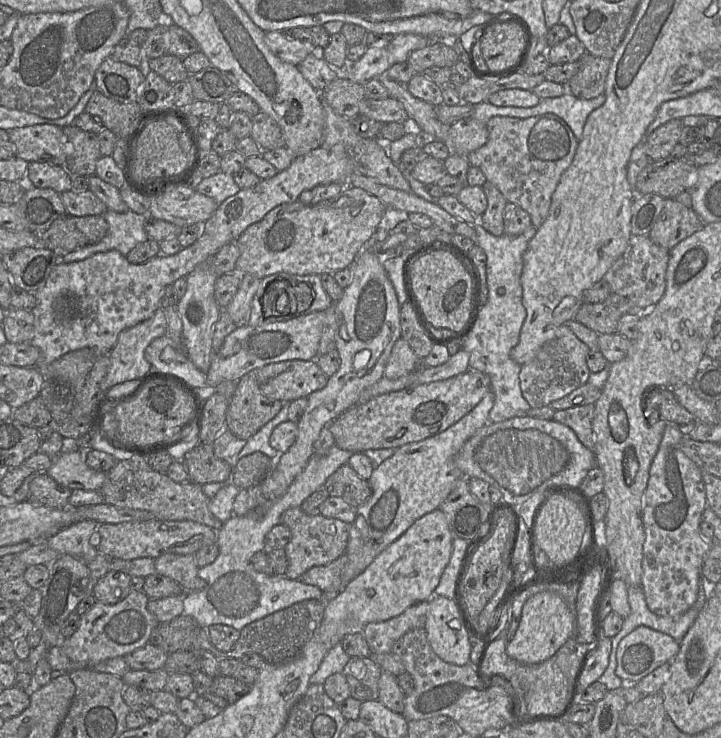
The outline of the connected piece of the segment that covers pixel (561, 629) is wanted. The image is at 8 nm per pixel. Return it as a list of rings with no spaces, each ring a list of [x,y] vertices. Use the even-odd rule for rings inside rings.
[[[539,592],[525,602],[519,626],[506,647],[506,653],[520,663],[538,664],[551,658],[574,634],[575,610],[557,594]]]

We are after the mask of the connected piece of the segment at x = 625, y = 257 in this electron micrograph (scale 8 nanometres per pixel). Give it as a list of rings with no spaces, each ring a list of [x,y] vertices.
[[[632,235],[625,252],[617,259],[602,279],[610,286],[613,293],[628,298],[638,310],[649,310],[663,297],[666,289],[666,270],[670,250],[655,244],[648,235]]]

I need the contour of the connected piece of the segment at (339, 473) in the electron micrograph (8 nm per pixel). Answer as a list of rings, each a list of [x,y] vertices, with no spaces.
[[[348,464],[339,467],[325,481],[323,488],[330,496],[341,497],[356,507],[365,503],[371,495],[368,481],[361,478]]]

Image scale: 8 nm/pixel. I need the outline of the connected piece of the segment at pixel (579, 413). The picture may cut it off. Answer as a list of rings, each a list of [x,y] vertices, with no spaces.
[[[595,404],[576,406],[564,410],[556,410],[552,420],[570,427],[580,442],[594,452],[594,412]]]

